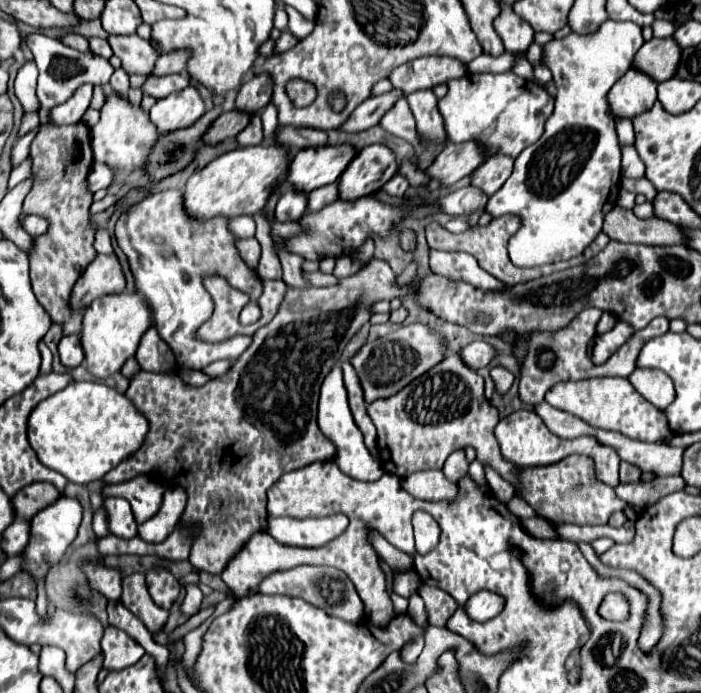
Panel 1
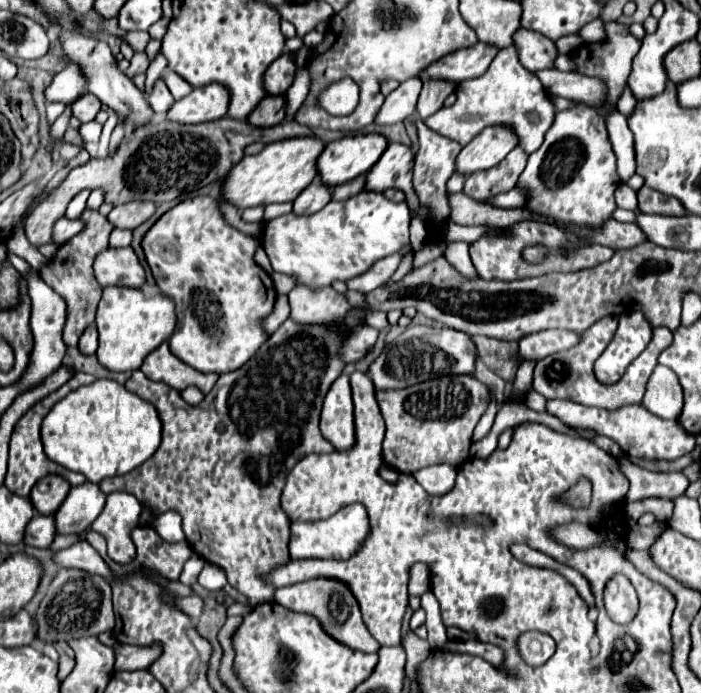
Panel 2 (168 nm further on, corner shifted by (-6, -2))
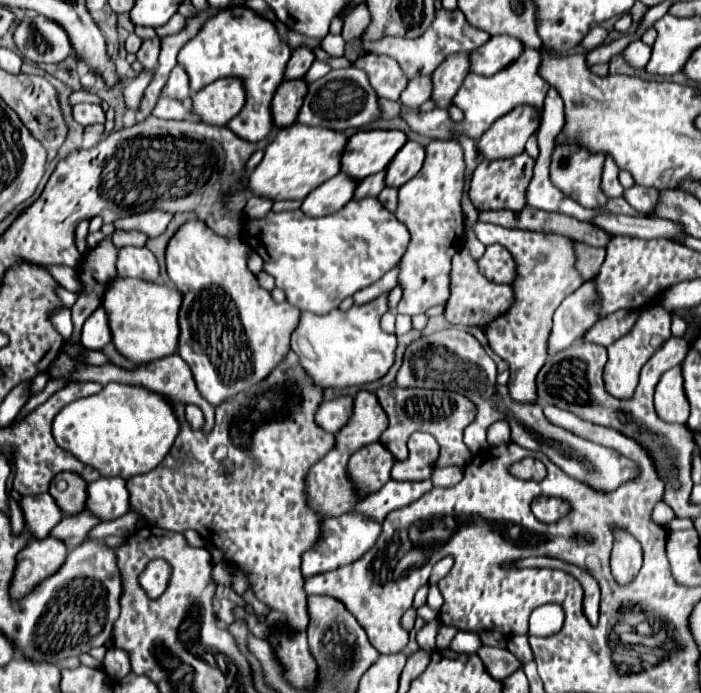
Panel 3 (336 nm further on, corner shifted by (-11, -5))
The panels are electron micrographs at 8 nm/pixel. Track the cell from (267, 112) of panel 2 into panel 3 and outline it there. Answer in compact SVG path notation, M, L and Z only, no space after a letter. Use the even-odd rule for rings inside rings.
M303 79L283 81L283 85L279 85L279 89L271 101L273 125L279 129L293 125L297 121L305 95L307 95L307 85Z

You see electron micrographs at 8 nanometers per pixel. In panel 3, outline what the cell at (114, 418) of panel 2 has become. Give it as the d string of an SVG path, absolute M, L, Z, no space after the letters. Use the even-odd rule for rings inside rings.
M107 383L101 393L69 403L53 419L53 437L57 445L81 463L97 469L101 477L129 479L149 473L169 453L177 433L177 417L163 395L125 383Z

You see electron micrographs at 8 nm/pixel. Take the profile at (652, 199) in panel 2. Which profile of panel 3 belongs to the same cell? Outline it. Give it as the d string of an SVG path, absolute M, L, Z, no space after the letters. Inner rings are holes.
M633 185L623 193L627 203L635 207L643 215L651 215L659 205L659 191L657 189L643 189L641 185Z

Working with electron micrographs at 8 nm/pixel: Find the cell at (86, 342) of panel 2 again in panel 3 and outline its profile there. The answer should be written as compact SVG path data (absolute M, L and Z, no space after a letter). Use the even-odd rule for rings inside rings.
M97 309L83 325L81 345L85 349L103 349L109 341L111 341L111 331L105 309Z

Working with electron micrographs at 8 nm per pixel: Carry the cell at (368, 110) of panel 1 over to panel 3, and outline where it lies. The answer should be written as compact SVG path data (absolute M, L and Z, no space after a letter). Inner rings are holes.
M415 77L409 81L407 89L401 93L401 105L407 109L417 109L431 97L431 77Z

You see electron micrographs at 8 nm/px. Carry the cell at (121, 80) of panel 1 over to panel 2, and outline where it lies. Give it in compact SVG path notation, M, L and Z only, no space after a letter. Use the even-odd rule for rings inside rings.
M142 52L142 54L134 54L134 58L132 58L132 62L130 62L130 68L126 70L126 74L132 78L134 74L140 74L140 72L146 72L146 68L148 68L148 64L150 64L150 58L148 58L148 54L146 52Z

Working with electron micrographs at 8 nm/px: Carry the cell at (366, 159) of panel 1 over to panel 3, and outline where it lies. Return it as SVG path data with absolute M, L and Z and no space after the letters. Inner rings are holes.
M407 141L401 147L401 151L393 157L393 161L387 165L385 185L401 187L403 183L407 183L411 177L415 177L419 173L423 159L425 159L425 149L415 141Z

